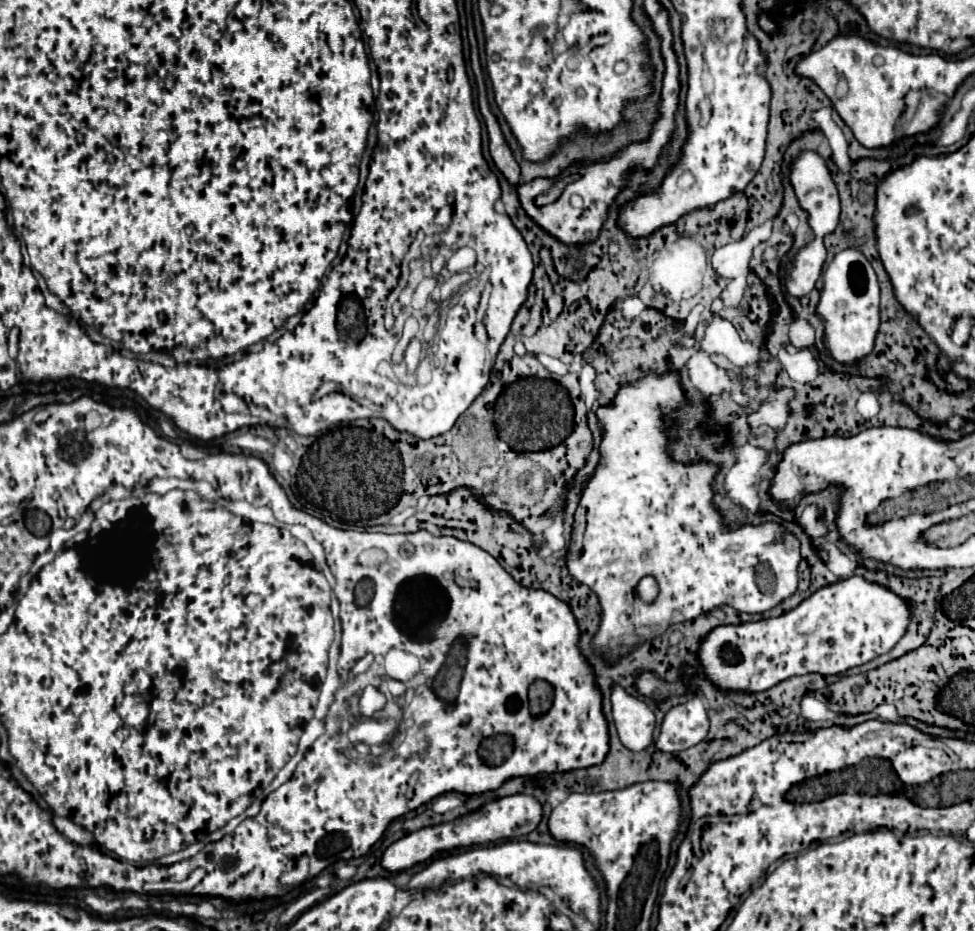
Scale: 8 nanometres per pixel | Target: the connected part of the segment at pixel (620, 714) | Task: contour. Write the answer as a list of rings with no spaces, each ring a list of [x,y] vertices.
[[[618,683],[612,685],[612,717],[618,729],[618,737],[624,747],[632,751],[642,751],[652,745],[654,737],[654,713],[644,701],[630,697]]]

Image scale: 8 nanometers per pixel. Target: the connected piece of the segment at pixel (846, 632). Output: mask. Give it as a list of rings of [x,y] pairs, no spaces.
[[[850,577],[844,581],[838,581],[834,585],[818,589],[812,597],[804,599],[796,609],[790,613],[776,617],[776,619],[762,619],[756,623],[740,623],[740,625],[722,625],[708,633],[708,637],[702,641],[698,657],[704,675],[722,689],[734,689],[734,691],[766,691],[774,687],[776,683],[794,677],[794,675],[806,675],[806,673],[820,673],[820,675],[840,675],[852,667],[864,665],[876,657],[872,655],[872,639],[874,653],[884,655],[888,653],[898,639],[906,633],[908,627],[908,605],[904,599],[896,597],[890,589],[884,589],[876,583],[870,583],[862,577]]]

